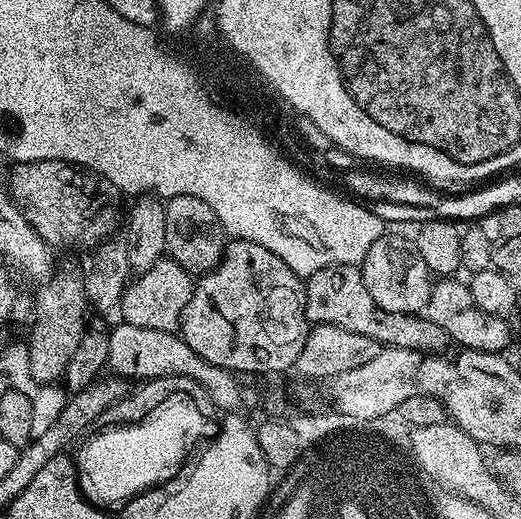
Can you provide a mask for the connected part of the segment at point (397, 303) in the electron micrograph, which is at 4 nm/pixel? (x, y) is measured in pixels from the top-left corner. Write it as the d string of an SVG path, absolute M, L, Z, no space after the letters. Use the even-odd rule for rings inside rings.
M384 235L372 243L368 255L360 262L364 283L372 299L384 307L384 311L421 314L430 302L432 274L409 244L398 237Z

